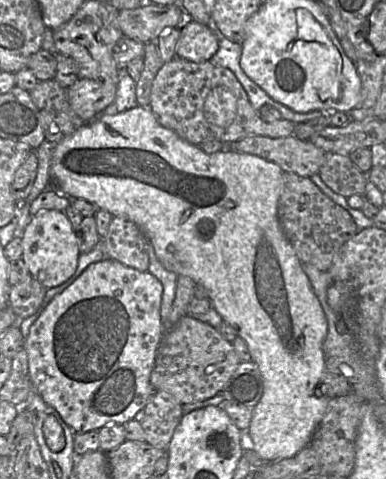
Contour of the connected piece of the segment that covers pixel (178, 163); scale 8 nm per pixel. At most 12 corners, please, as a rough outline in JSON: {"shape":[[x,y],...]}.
{"shape":[[148,107],[58,142],[61,194],[139,227],[247,343],[265,462],[330,398],[283,170]]}

